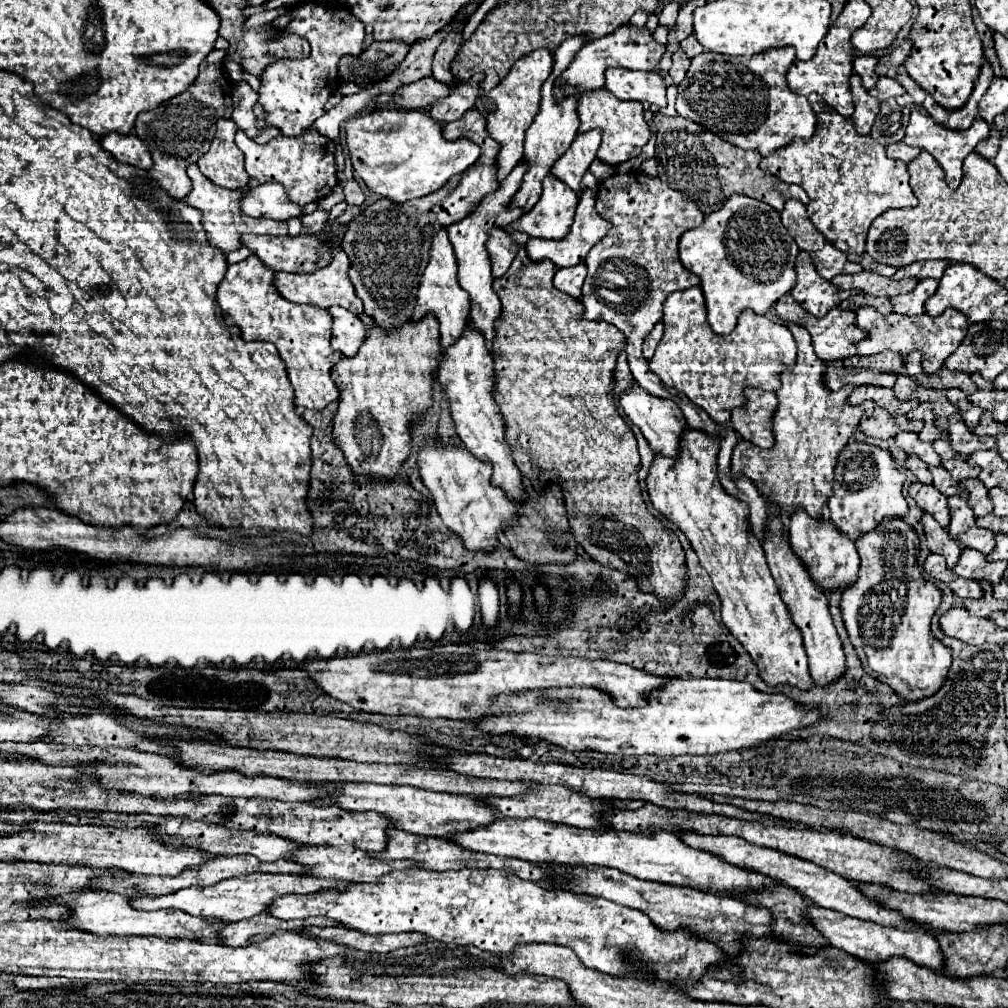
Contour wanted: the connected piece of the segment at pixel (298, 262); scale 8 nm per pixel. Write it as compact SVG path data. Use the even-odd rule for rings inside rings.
M346 226L340 232L336 232L336 236L328 242L322 242L314 236L304 238L302 234L300 236L254 236L254 234L244 234L242 244L246 248L250 248L252 254L256 254L268 268L272 268L276 272L278 270L284 270L284 272L314 272L314 270L326 266L332 260L330 246L336 246L342 240L344 232L346 232Z

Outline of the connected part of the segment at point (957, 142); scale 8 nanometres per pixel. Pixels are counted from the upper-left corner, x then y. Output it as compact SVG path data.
M912 110L904 142L910 144L910 146L918 146L922 150L928 150L936 158L936 162L942 166L948 186L952 190L956 190L960 180L962 180L962 162L964 162L964 158L976 148L976 144L980 140L988 138L988 134L990 134L990 124L982 122L982 118L976 118L974 124L968 130L946 130L946 126L938 126L938 122L934 122L930 116L924 116L918 110Z

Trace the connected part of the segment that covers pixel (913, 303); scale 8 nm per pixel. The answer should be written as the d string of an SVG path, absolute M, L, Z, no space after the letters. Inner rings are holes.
M924 278L922 282L918 282L918 286L902 296L894 296L890 298L894 312L898 314L906 314L906 316L916 316L924 312L924 302L938 290L938 282L934 282L934 278Z

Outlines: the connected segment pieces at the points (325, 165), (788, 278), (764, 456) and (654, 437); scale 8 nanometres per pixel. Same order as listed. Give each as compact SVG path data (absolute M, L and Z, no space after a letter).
M312 126L302 136L278 136L268 144L258 144L256 140L238 130L236 132L236 146L244 152L246 158L246 172L248 176L256 178L260 184L264 182L278 182L286 186L286 194L290 202L308 204L320 200L332 192L338 184L336 180L336 166L334 166L334 142L318 134Z
M730 196L728 202L708 214L698 228L684 232L678 254L684 268L698 274L706 298L708 322L712 330L726 336L734 330L736 318L744 308L756 314L766 310L796 282L794 262L800 248L780 222L780 214L750 196Z
M788 322L786 326L794 334L798 356L792 370L784 370L778 376L778 406L772 418L774 446L760 450L758 446L752 446L752 442L740 438L732 452L732 474L748 476L766 500L772 500L780 506L782 514L792 514L796 508L804 508L810 516L820 518L822 506L832 494L838 452L846 446L854 426L860 422L862 412L874 410L874 402L866 400L860 406L850 406L846 398L856 388L854 384L846 384L836 392L830 390L824 382L824 370L828 368L828 362L822 362L814 354L810 334L804 330L804 326L794 322Z
M634 384L620 394L620 408L642 430L642 434L646 436L646 440L650 442L650 446L654 448L656 454L664 454L664 456L672 456L672 458L678 454L678 440L680 440L680 432L686 426L686 420L676 402L666 400L666 398L654 398L654 396L646 394L646 390L642 390L642 386Z

